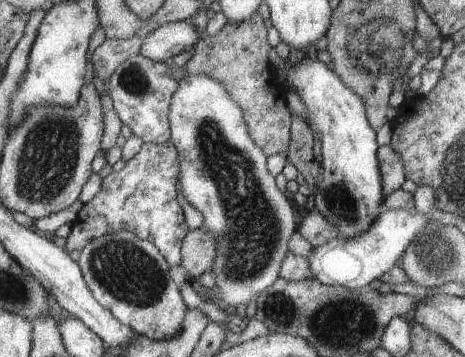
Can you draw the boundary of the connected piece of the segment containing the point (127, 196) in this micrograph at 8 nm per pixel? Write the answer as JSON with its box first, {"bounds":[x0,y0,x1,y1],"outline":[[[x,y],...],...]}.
{"bounds":[65,140,189,266],"outline":[[[172,140],[163,143],[145,143],[136,158],[127,162],[118,172],[103,179],[102,190],[91,201],[84,204],[76,222],[72,224],[73,231],[66,240],[65,249],[69,253],[81,252],[89,242],[110,233],[131,230],[141,239],[152,241],[165,256],[170,266],[182,265],[182,243],[188,237],[189,228],[183,216],[180,204],[180,154]]]}

